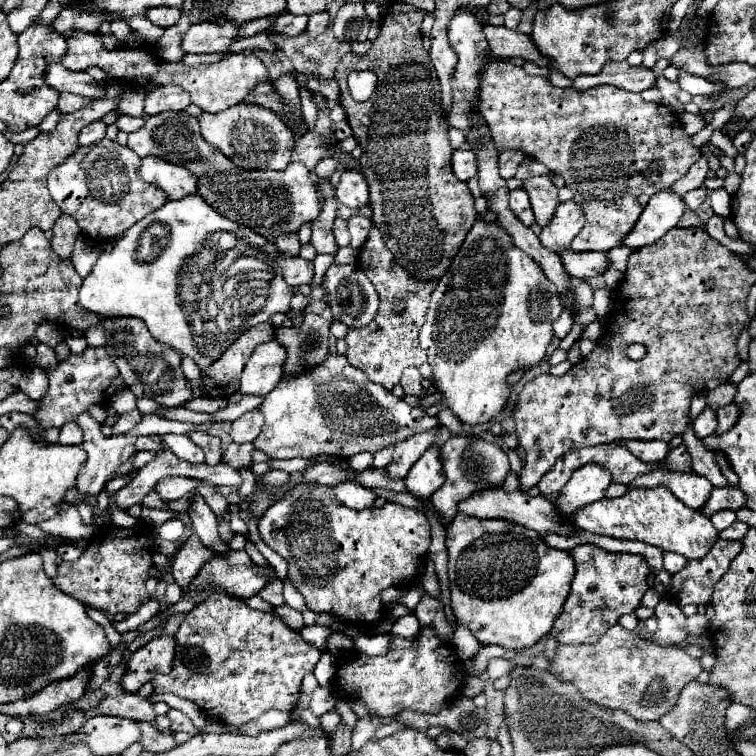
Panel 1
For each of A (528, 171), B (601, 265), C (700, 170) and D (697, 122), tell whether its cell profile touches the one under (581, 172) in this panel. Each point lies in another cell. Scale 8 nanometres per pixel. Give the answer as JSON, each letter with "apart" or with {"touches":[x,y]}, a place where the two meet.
{"A":{"touches":[542,164]},"B":{"touches":[586,251]},"C":{"touches":[688,170]},"D":{"touches":[682,127]}}

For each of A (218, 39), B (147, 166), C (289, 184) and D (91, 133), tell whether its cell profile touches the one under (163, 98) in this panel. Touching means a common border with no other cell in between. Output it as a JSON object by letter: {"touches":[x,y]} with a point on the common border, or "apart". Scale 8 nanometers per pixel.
{"A":"apart","B":"apart","C":{"touches":[166,110]},"D":"apart"}

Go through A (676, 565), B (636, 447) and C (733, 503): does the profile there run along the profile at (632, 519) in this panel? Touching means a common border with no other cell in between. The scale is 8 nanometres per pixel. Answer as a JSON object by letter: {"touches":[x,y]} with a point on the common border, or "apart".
{"A":{"touches":[676,553]},"B":"apart","C":{"touches":[704,514]}}

